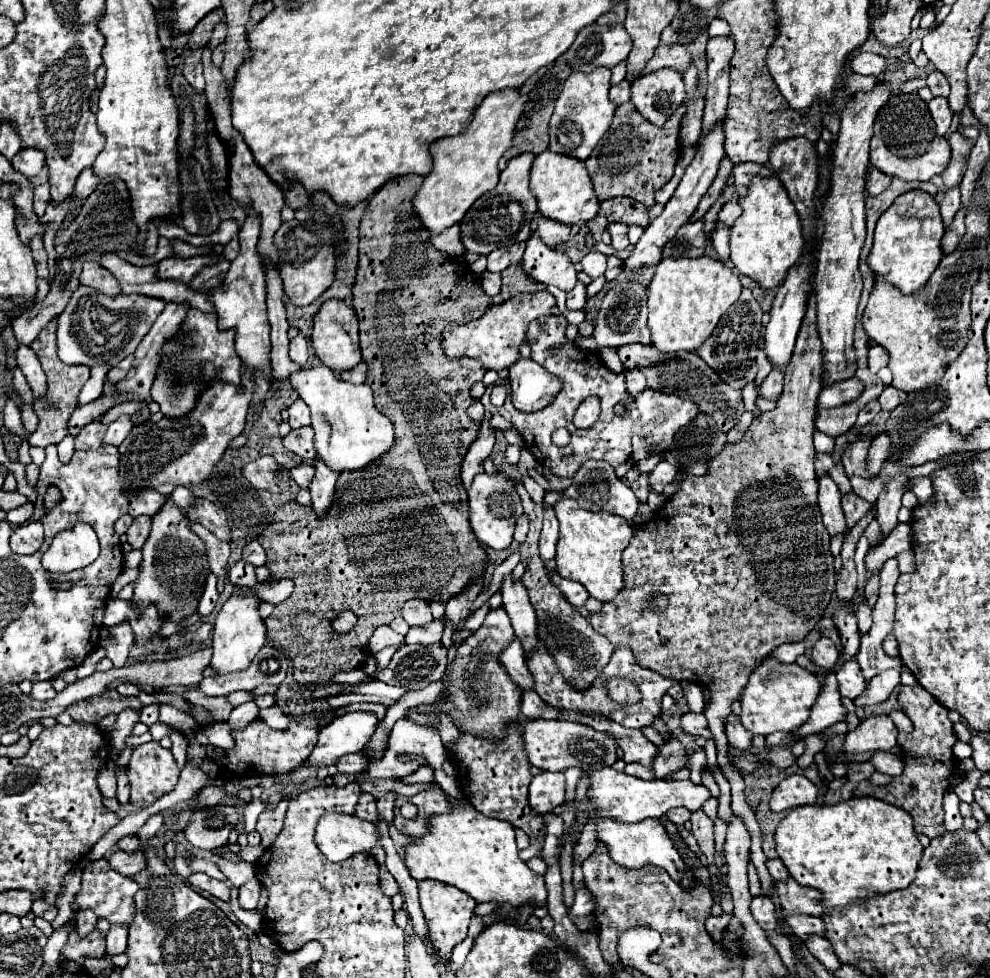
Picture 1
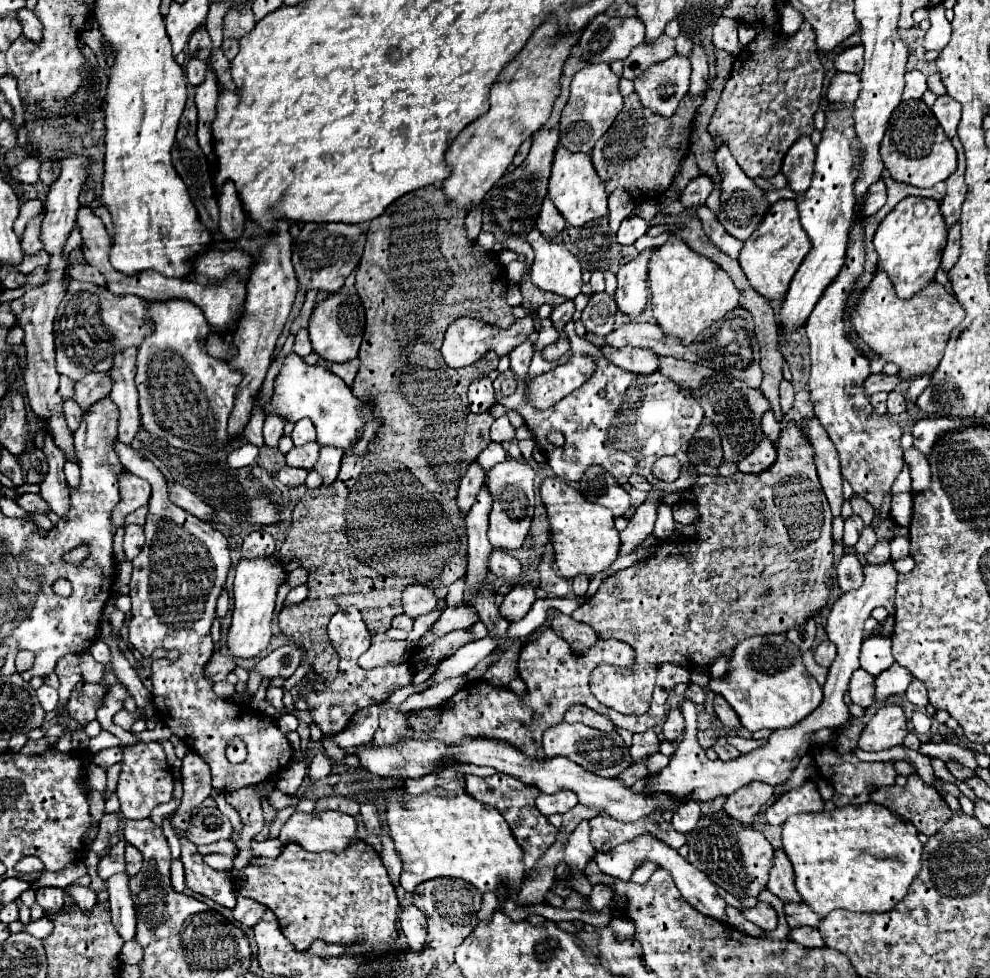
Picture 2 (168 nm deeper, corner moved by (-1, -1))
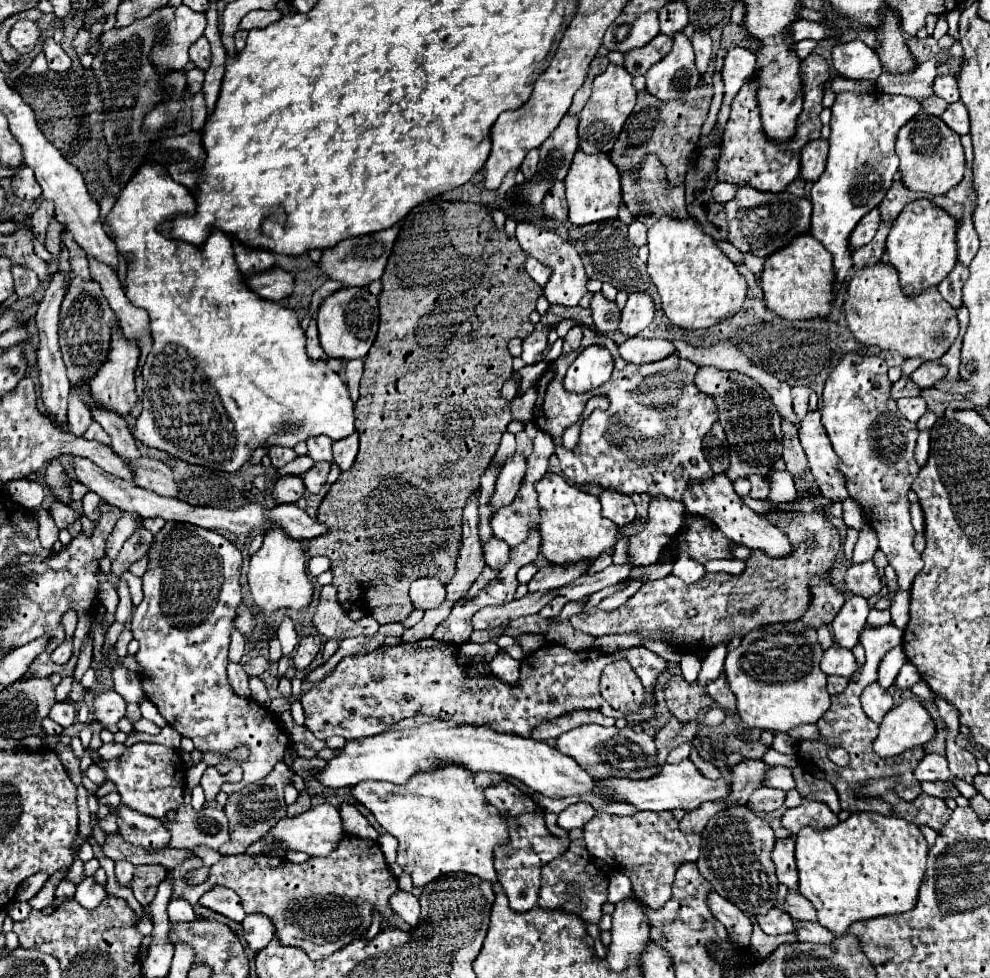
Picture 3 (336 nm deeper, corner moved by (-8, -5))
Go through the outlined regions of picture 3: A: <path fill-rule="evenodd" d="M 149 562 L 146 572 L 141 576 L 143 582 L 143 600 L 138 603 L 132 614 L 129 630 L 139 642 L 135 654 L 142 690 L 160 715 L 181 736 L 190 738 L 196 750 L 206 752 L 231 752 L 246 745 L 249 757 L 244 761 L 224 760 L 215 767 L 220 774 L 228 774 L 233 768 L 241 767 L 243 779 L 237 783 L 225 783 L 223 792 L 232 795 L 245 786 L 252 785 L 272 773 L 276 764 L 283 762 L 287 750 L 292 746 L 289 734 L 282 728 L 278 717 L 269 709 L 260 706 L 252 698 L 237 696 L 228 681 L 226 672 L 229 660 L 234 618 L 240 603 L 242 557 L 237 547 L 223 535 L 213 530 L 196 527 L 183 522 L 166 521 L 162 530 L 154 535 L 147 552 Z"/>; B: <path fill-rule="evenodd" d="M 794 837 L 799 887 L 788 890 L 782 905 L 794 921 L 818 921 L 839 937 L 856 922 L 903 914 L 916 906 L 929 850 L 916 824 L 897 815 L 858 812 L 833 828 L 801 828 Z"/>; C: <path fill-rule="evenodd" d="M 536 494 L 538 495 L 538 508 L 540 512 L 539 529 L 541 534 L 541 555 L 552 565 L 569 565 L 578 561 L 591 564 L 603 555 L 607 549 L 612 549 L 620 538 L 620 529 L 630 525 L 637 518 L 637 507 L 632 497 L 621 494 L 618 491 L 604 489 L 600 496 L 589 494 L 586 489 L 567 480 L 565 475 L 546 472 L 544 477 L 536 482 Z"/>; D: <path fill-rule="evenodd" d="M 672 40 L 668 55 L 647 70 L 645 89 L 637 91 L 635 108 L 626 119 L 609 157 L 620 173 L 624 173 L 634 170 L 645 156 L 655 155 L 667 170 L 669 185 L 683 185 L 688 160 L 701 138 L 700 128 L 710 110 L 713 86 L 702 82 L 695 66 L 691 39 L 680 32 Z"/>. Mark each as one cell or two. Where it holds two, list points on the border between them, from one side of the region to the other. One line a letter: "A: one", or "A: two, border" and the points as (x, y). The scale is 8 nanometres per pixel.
A: one
B: two, border (797, 890), (816, 910), (817, 920)
C: two, border (599, 497), (600, 512), (620, 528)
D: two, border (701, 82), (677, 97), (667, 100), (661, 100), (644, 89)

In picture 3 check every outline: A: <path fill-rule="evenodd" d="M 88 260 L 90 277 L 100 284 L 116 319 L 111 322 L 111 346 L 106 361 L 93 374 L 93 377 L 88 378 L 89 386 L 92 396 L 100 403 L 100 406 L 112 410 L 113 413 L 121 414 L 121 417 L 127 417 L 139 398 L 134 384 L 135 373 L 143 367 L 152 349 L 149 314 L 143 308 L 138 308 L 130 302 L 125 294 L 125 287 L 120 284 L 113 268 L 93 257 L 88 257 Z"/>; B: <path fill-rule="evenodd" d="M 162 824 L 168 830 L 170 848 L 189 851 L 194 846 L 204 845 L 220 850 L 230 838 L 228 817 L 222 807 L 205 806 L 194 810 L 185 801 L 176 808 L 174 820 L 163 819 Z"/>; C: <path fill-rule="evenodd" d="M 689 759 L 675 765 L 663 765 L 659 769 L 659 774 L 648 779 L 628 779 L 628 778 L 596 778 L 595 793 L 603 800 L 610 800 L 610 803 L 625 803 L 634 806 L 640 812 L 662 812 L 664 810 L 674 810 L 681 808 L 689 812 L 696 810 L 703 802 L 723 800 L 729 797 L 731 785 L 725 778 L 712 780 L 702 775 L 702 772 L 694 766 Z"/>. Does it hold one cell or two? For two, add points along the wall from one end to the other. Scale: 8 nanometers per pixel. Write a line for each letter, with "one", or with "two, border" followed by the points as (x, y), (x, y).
A: two, border (116, 320), (123, 333), (138, 345), (139, 367)
B: one
C: one

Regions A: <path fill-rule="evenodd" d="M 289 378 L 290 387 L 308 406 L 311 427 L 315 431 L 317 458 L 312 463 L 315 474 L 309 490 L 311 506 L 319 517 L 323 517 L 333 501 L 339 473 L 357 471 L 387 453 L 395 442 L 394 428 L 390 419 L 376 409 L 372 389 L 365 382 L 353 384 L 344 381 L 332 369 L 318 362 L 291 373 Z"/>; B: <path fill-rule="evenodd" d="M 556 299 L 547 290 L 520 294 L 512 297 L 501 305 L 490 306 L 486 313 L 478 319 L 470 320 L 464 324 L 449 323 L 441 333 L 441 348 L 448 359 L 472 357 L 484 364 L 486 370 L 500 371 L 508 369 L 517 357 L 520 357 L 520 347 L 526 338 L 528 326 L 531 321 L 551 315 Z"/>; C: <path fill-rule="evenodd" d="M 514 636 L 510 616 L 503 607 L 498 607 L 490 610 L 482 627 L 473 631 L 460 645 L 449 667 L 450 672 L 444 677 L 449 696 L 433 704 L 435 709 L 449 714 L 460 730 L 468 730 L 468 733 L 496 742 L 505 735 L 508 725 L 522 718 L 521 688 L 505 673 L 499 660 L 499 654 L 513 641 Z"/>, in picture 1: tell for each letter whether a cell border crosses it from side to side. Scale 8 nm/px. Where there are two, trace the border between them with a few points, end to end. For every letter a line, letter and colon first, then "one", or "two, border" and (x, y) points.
A: two, border (317, 458), (320, 458), (335, 471), (339, 472)
B: one
C: one

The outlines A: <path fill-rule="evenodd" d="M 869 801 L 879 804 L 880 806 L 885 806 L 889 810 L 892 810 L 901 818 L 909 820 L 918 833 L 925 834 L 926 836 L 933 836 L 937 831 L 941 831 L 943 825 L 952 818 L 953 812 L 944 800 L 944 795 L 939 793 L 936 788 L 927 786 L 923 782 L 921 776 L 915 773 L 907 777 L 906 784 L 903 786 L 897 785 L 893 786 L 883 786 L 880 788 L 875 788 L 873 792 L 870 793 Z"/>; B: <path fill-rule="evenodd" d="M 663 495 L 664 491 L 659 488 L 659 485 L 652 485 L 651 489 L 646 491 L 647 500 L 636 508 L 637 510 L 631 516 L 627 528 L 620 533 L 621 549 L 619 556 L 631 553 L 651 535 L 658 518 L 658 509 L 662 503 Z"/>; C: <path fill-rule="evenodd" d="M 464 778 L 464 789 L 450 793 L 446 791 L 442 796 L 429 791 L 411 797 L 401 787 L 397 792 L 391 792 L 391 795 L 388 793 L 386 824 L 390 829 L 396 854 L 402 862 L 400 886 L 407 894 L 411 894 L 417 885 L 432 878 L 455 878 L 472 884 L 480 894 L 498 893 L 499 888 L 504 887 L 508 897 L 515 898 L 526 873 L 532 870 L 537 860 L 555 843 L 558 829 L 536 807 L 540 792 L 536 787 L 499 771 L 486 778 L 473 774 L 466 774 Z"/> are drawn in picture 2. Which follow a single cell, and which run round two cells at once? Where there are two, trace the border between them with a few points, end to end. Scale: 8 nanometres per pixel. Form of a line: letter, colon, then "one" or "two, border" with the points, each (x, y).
A: one
B: one
C: two, border (464, 788), (475, 799), (491, 805), (500, 814), (523, 851), (523, 867), (526, 872)

